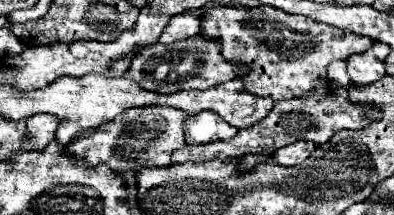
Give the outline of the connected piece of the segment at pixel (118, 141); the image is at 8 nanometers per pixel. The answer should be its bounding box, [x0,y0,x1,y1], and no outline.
[66,106,188,172]

